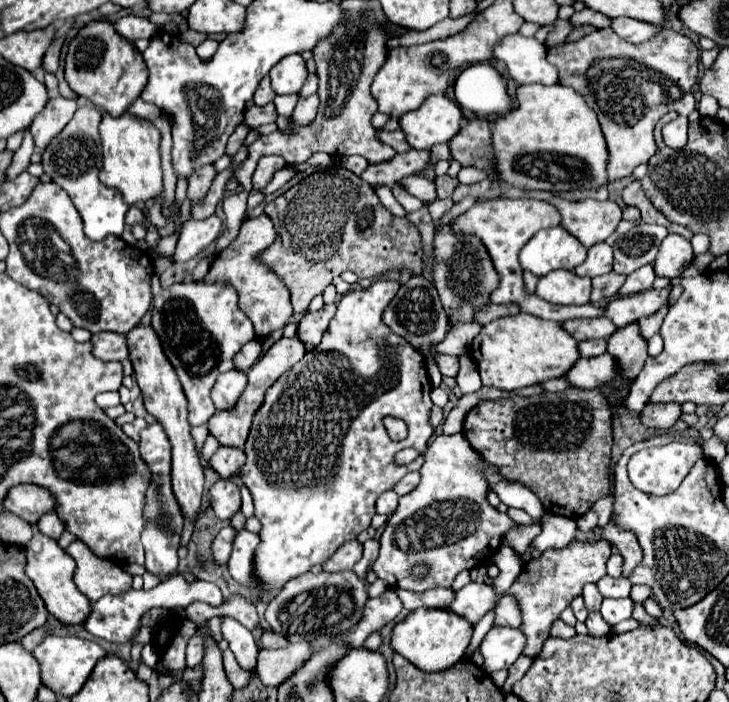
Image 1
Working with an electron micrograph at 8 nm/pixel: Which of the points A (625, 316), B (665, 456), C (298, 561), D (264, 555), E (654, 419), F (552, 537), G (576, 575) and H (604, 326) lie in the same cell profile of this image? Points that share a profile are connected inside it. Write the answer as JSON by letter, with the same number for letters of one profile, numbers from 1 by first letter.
{"A":1,"B":2,"C":3,"D":3,"E":4,"F":5,"G":6,"H":7}

